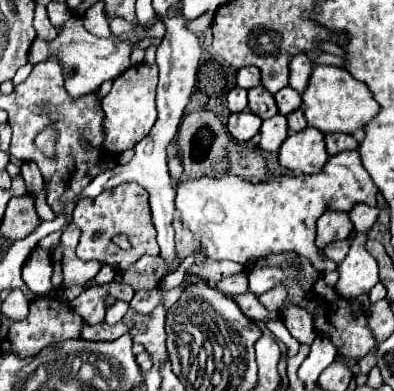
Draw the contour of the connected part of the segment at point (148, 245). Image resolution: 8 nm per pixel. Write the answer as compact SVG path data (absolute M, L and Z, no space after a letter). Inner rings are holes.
M136 182L120 184L112 190L102 192L96 198L84 198L76 204L72 222L80 228L80 244L78 244L78 258L82 260L98 260L102 264L108 264L116 268L116 272L126 272L136 260L140 260L144 254L158 256L158 242L156 242L156 230L152 226L150 218L150 204L148 204L148 190L138 186ZM124 234L132 248L120 252L112 244L112 236Z

